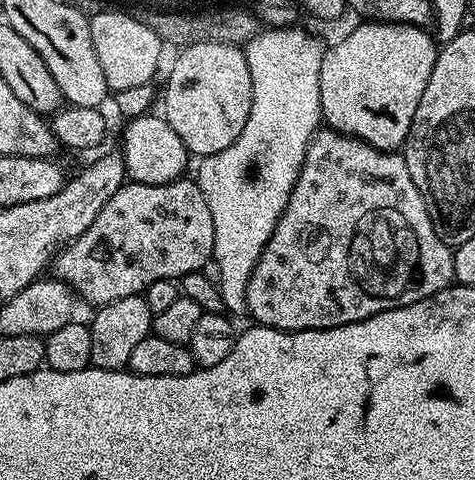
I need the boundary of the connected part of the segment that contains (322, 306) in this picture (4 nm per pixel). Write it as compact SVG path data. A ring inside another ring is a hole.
M327 127L317 128L312 134L310 143L306 147L304 162L300 167L300 174L290 191L290 197L254 271L250 275L250 283L246 287L247 316L252 316L257 326L270 329L295 331L298 329L333 329L339 325L349 325L361 321L375 313L397 309L415 301L426 299L438 291L449 288L454 281L453 246L442 243L430 223L430 215L426 211L426 203L414 183L410 179L410 167L406 167L406 159L399 152L387 149L375 149L365 141L358 141L339 133L337 129Z

